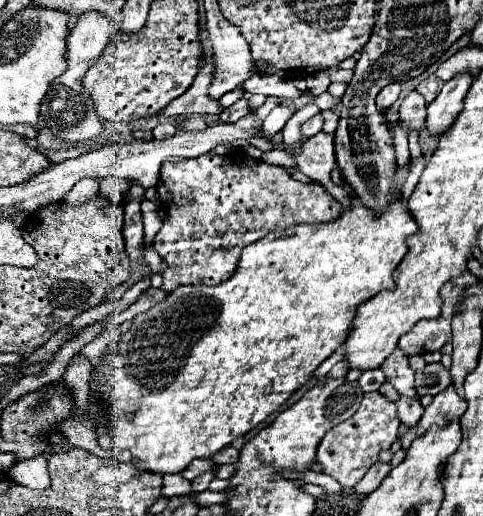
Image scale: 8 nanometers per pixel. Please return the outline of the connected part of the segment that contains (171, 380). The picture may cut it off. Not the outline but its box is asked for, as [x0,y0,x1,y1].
[90,187,418,473]

